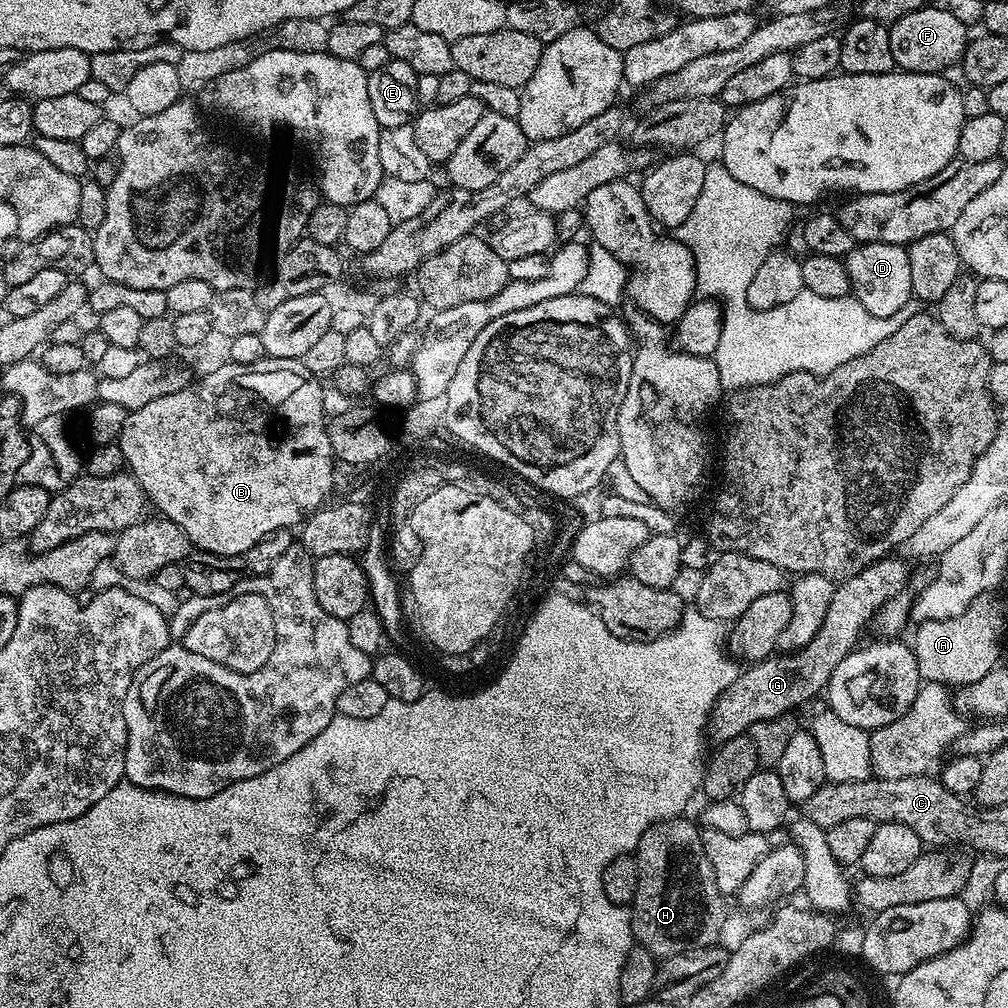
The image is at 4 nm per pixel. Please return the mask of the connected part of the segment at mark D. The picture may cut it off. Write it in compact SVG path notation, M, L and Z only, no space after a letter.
M882 242L857 243L842 261L848 272L851 295L859 304L866 306L870 314L878 318L890 318L890 314L898 314L898 310L902 310L902 306L906 306L913 299L910 262L905 245Z

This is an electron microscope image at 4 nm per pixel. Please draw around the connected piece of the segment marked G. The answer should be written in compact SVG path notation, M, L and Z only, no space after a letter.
M896 558L875 560L866 570L854 574L854 578L839 581L832 589L830 610L826 610L826 618L822 627L806 646L797 648L795 652L773 654L764 660L757 660L741 671L733 684L716 699L712 707L712 715L708 717L706 732L716 742L723 742L742 736L756 722L776 719L795 713L795 708L803 706L807 700L823 693L828 687L834 670L838 670L838 662L856 651L861 643L860 635L864 632L864 619L871 617L885 604L894 593L901 591L904 579L908 576L908 568Z

